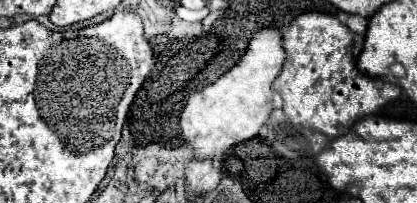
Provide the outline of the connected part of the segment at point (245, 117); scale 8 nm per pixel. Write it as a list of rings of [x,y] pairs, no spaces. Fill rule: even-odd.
[[[260,29],[252,37],[244,57],[228,73],[224,73],[216,83],[188,97],[180,113],[180,129],[186,147],[192,149],[194,159],[214,159],[232,145],[258,137],[260,129],[268,123],[272,113],[272,81],[282,69],[282,63],[284,51],[280,29]]]

